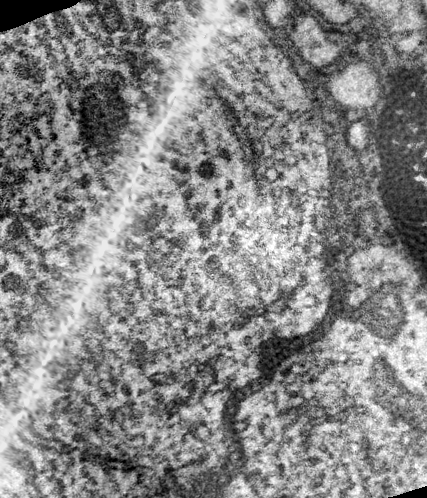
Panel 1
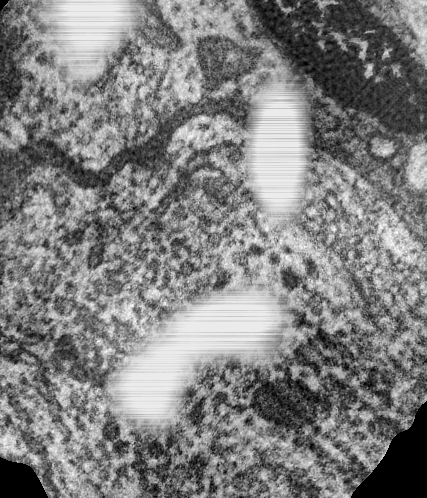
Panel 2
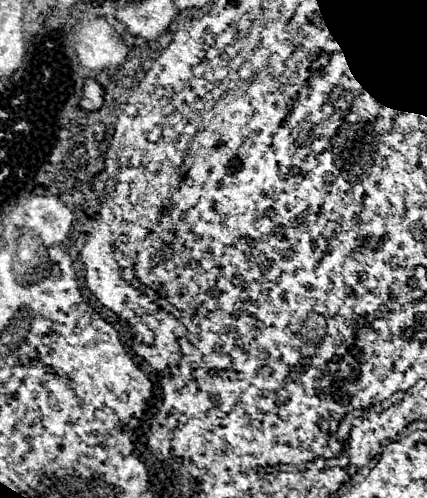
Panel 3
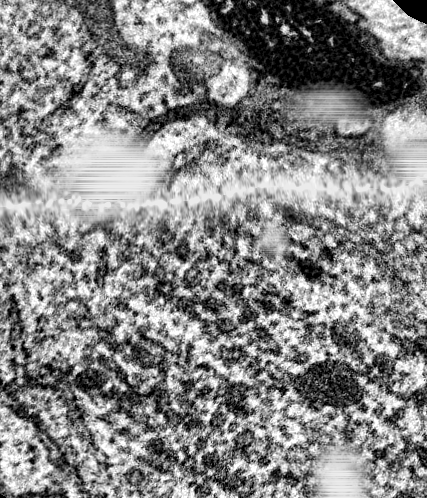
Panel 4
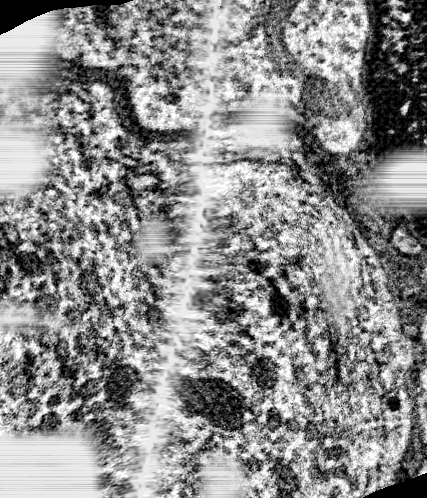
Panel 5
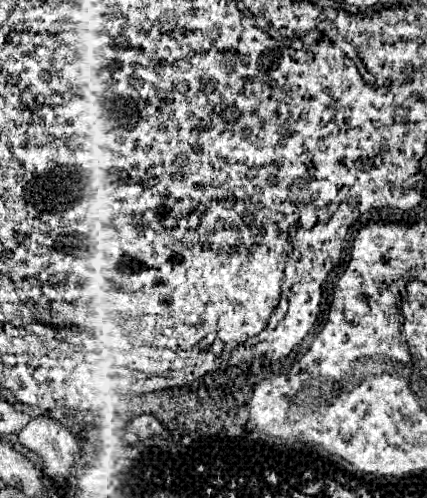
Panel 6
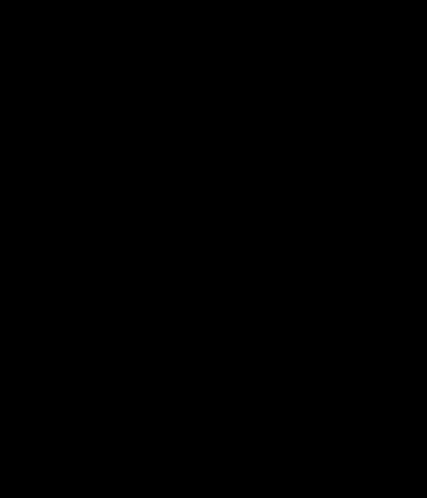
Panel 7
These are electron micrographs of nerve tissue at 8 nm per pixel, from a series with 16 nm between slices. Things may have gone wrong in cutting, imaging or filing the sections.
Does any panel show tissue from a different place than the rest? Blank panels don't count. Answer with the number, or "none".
none

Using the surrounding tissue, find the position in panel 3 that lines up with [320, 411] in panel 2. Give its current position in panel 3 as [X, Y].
[358, 115]

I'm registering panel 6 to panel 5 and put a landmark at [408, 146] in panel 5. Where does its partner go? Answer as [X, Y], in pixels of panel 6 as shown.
[234, 468]

